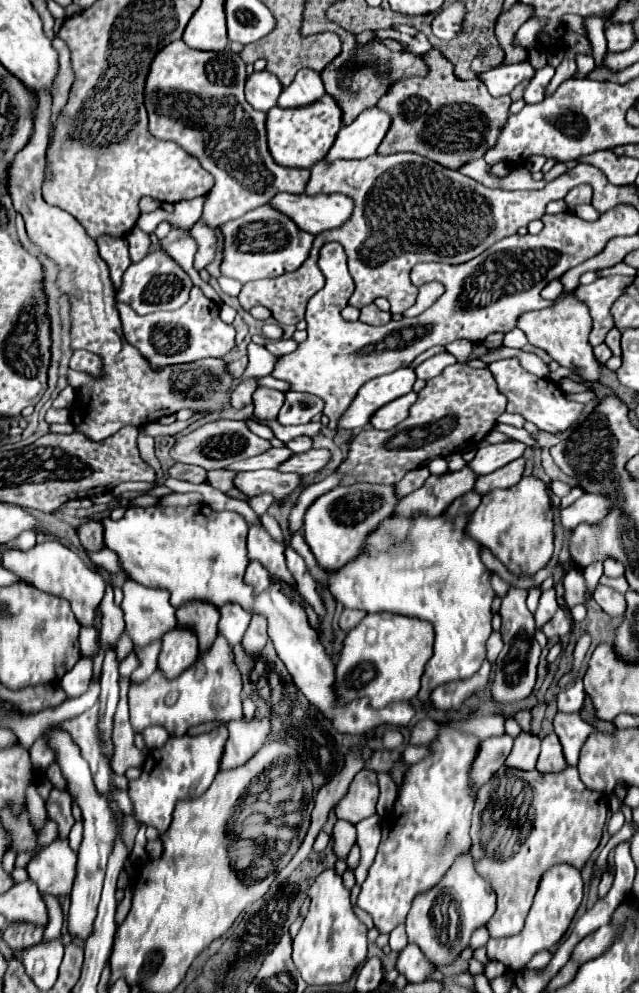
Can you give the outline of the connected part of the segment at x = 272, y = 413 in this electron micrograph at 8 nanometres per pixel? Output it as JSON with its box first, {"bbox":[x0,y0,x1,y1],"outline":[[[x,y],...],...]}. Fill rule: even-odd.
{"bbox":[254,387,284,421],"outline":[[[258,387],[254,391],[254,419],[256,421],[274,421],[278,411],[284,405],[284,393],[268,387]]]}

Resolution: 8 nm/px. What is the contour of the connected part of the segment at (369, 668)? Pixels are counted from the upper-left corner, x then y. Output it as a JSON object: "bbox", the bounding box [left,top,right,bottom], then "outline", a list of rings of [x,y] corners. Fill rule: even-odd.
{"bbox":[334,613,434,709],"outline":[[[396,613],[366,615],[342,643],[334,681],[338,705],[346,705],[358,697],[368,697],[374,709],[384,709],[392,703],[414,699],[420,689],[424,665],[432,657],[432,643],[434,633],[430,623]]]}

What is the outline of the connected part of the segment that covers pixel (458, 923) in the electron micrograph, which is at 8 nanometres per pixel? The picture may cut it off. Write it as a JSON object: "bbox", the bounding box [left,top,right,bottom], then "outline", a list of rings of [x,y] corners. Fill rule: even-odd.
{"bbox":[406,853,496,967],"outline":[[[462,853],[432,889],[414,897],[412,909],[406,917],[408,943],[422,947],[428,961],[432,961],[436,967],[440,963],[450,963],[468,945],[472,931],[488,923],[488,919],[494,915],[494,909],[496,893],[490,889],[486,879],[478,875],[472,855]]]}

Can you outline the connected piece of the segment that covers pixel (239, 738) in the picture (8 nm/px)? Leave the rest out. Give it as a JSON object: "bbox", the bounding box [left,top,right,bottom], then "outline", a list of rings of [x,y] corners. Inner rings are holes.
{"bbox":[220,719,270,771],"outline":[[[242,719],[228,723],[228,743],[220,759],[220,771],[244,765],[264,743],[270,733],[270,719]]]}

